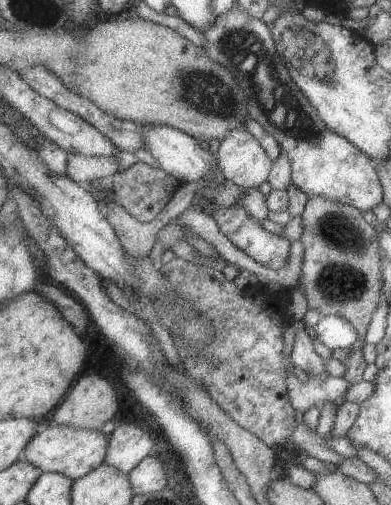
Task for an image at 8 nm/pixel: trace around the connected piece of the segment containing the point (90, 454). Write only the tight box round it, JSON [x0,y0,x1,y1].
[21,426,109,482]

